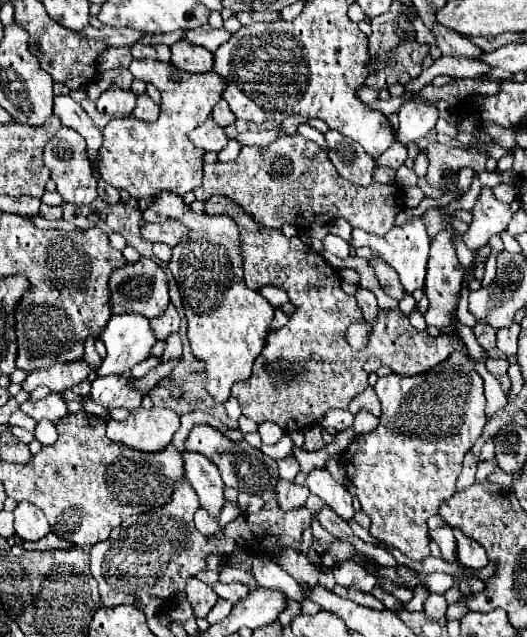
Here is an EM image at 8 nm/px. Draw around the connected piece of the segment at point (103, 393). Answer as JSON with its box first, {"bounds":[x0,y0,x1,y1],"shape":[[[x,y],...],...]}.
{"bounds":[91,374,141,412],"shape":[[[115,374],[109,378],[97,378],[91,384],[91,396],[103,408],[127,408],[133,412],[141,406],[141,398],[137,398],[137,392],[127,388],[127,382],[129,380]]]}

